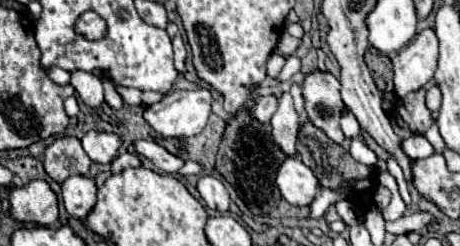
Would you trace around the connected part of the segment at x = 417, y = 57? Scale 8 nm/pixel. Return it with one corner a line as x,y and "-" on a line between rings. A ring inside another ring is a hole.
425,29
401,49
393,59
395,95
405,97
429,83
437,69
437,37
433,29

